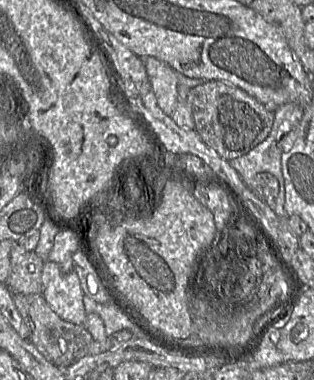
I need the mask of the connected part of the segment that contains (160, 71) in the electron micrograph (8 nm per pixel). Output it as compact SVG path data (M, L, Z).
M154 57L140 58L144 63L158 106L171 117L179 101L176 71Z

